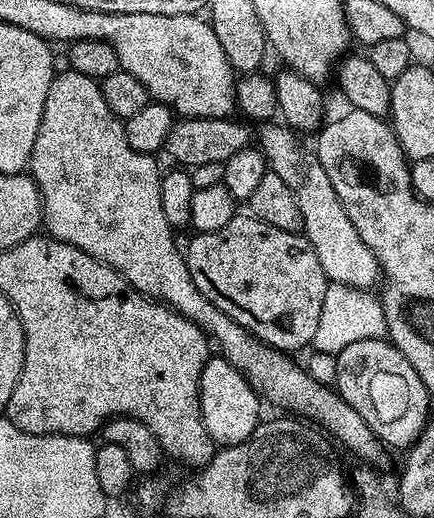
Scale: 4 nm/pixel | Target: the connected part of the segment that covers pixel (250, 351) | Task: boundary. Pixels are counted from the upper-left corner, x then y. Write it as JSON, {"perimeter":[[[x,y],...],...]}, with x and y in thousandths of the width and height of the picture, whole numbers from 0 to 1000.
{"perimeter":[[[159,135],[136,137],[127,145],[124,156],[115,160],[111,189],[101,197],[101,220],[94,222],[69,315],[69,336],[97,378],[99,434],[108,450],[127,463],[157,467],[159,473],[194,483],[207,496],[267,519],[320,566],[382,587],[454,627],[491,654],[500,670],[507,668],[505,678],[521,689],[521,697],[553,714],[558,728],[585,747],[611,778],[615,772],[618,778],[652,788],[659,793],[652,797],[703,807],[726,820],[744,819],[774,847],[786,849],[802,871],[818,873],[846,898],[871,900],[862,896],[885,894],[892,867],[880,851],[767,747],[749,749],[737,736],[721,734],[677,697],[684,693],[588,653],[578,641],[525,612],[525,606],[488,591],[452,560],[440,523],[431,517],[429,496],[406,471],[403,446],[378,415],[369,388],[373,326],[369,328],[357,309],[362,307],[353,299],[309,293],[295,282],[288,237],[253,216],[253,207],[235,185],[228,156]]]}

